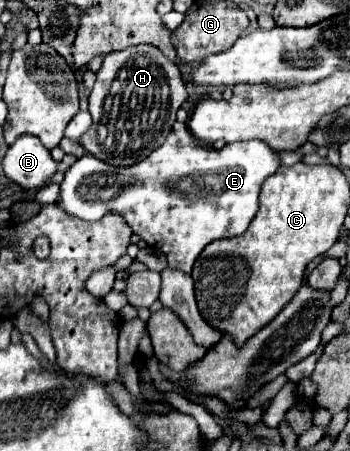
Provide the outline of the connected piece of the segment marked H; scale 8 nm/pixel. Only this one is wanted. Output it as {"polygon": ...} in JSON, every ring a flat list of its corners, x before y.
{"polygon":[[139,45,107,55,97,71,95,87,89,93,93,127,81,135,79,143,89,155,113,167,129,167,147,159,163,145,185,101,187,89,177,65,165,59,157,47]]}

